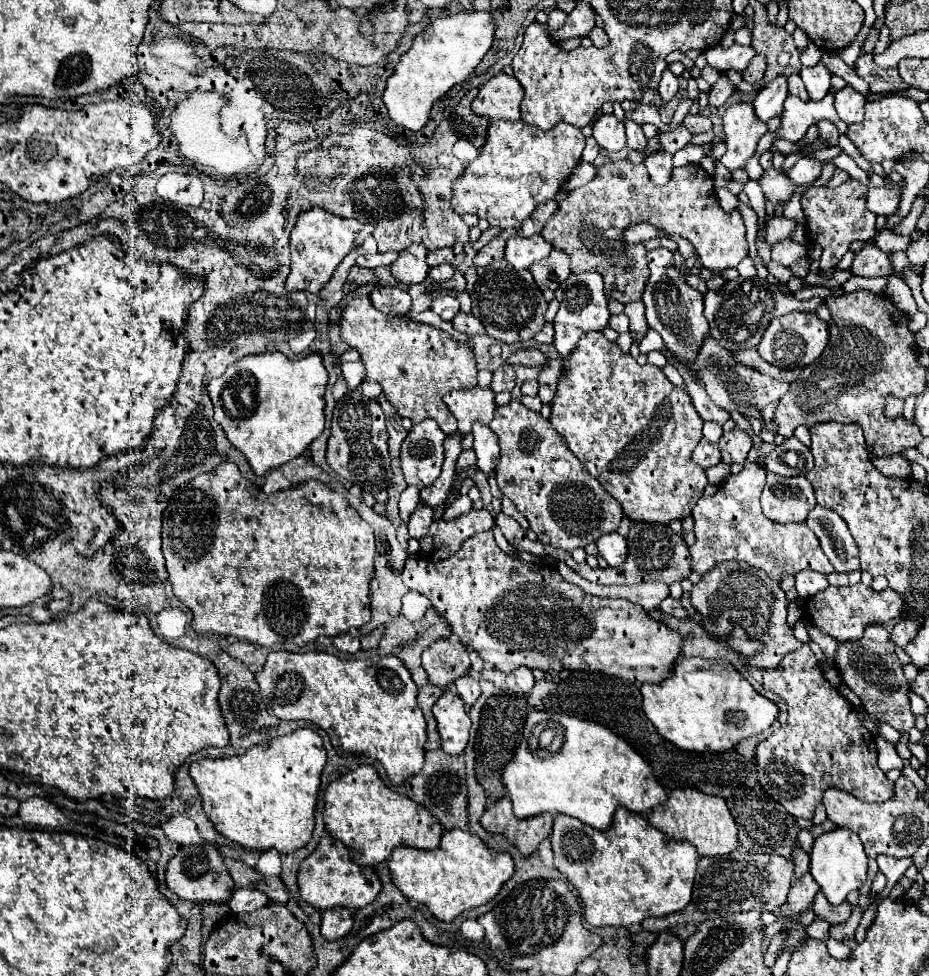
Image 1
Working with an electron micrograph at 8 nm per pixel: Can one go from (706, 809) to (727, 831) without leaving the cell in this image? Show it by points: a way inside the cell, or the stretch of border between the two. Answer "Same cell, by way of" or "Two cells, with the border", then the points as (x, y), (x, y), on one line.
Same cell, by way of (717, 820)

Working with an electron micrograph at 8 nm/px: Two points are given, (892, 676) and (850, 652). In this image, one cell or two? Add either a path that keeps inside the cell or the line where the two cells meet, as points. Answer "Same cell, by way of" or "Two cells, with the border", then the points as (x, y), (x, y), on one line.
Same cell, by way of (869, 675)

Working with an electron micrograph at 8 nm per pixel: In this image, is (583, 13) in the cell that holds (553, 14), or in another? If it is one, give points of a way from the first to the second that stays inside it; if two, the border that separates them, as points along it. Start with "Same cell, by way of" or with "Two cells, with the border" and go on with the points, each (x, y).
Two cells, with the border (552, 35), (556, 33), (556, 31), (559, 31), (560, 27), (564, 26), (564, 23), (566, 23), (567, 21), (568, 15)

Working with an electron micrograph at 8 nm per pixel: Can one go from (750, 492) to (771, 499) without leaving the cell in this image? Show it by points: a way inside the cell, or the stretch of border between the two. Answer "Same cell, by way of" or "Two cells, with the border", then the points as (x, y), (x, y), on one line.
Two cells, with the border (767, 472), (766, 484), (761, 494), (761, 506), (764, 515), (773, 522), (781, 524), (806, 522)

